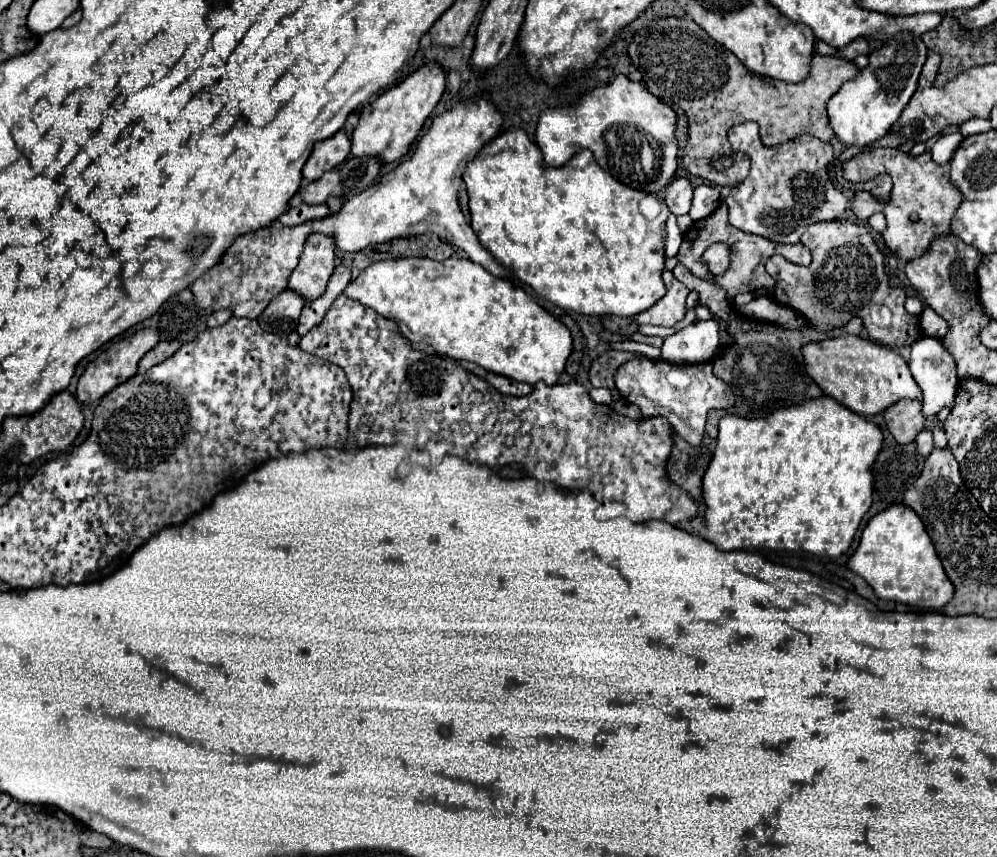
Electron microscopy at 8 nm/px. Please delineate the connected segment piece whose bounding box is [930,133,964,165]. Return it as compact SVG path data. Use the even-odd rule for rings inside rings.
M952 133L952 135L942 135L936 143L934 143L934 147L932 147L932 159L938 163L938 165L944 165L944 163L948 163L950 159L952 159L952 155L954 155L954 151L956 151L956 147L962 143L962 135L960 133Z

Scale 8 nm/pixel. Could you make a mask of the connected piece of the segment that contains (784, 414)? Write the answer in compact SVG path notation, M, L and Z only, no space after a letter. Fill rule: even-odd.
M818 397L810 399L802 405L794 405L788 409L778 409L762 419L744 419L736 415L726 415L720 419L720 431L716 439L716 449L712 455L712 463L708 465L708 471L702 479L702 499L706 503L706 513L702 519L694 519L692 527L694 531L714 543L722 551L734 551L734 549L778 549L778 551L808 551L820 557L840 557L846 553L854 541L854 535L860 527L860 521L864 513L872 505L872 465L876 461L876 455L880 453L882 445L882 431L876 423L864 419L862 415L856 415L854 411L846 409L844 405L836 403L832 397Z

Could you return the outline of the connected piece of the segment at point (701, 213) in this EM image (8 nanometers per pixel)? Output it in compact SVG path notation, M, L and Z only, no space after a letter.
M696 185L694 187L694 199L692 199L692 209L690 209L690 217L694 221L708 217L716 207L720 205L720 193L716 187L712 185Z

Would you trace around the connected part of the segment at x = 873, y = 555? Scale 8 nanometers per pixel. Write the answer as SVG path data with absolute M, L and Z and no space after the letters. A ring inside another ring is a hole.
M894 503L868 521L866 529L862 531L860 545L848 561L848 567L864 577L876 595L886 601L940 609L954 595L954 587L942 569L924 523L904 503Z

